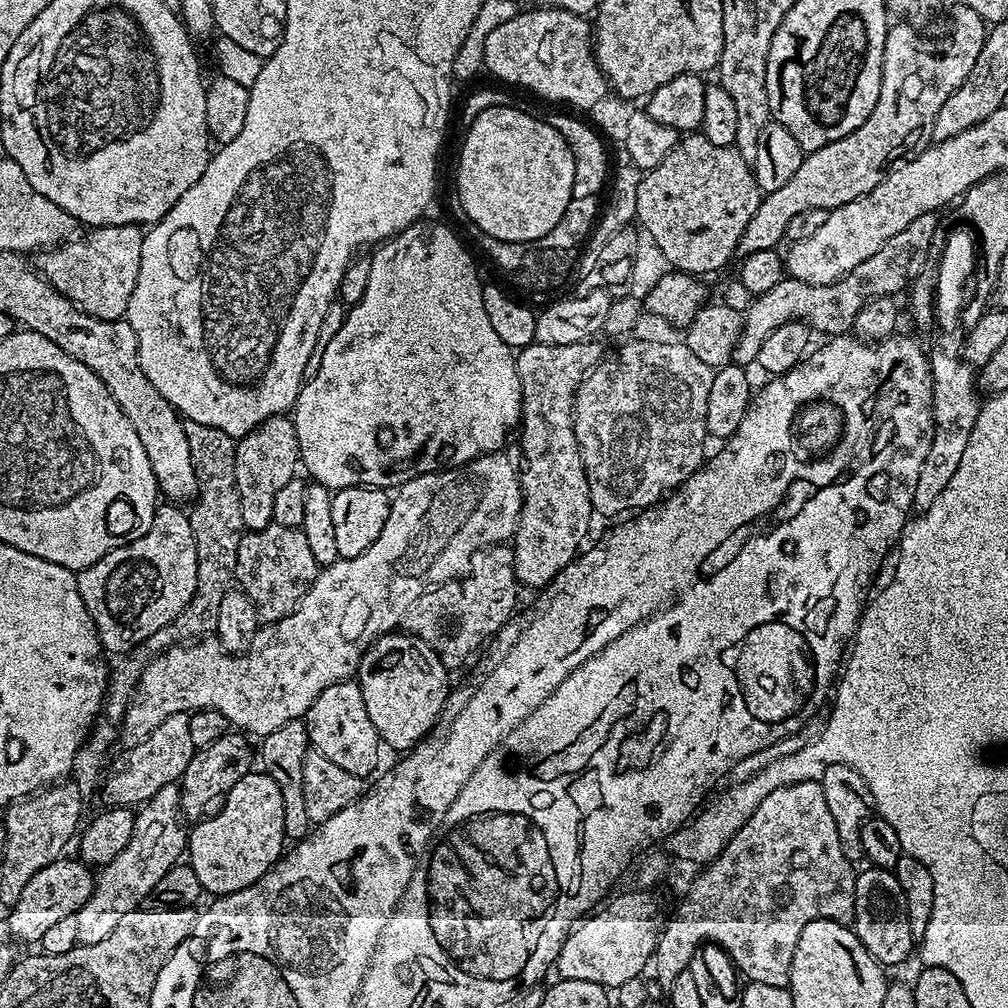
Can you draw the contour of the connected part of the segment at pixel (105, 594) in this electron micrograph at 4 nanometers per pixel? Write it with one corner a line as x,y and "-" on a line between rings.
172,502
159,505
154,514
154,522
142,538
120,548
110,550
98,562
76,572
78,594
90,614
100,639
100,647
105,653
127,654
133,647
156,632
163,632
165,626
190,602
194,586
198,582
198,554
194,542
194,530
188,521
188,512

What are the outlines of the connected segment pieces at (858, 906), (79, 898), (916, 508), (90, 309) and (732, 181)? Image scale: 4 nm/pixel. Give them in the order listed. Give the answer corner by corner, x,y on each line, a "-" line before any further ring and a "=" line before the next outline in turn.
868,866
865,869
865,872
860,870
856,874
856,889
854,890
854,910
856,913
850,927
862,942
862,946
866,946
866,950
880,965
900,964
911,952
912,955
914,952
910,918
906,918
906,898
902,898
902,886
898,886
895,871
875,866
=
61,858
50,862
50,866
42,866
22,894
7,909
8,932
16,940
24,944
35,945
46,934
46,929
54,926
61,918
75,916
76,911
92,896
94,872
89,865
79,858
=
948,352
931,353
932,365
932,417
936,425
930,442
930,450
922,462
922,470
918,470
918,486
914,490
912,512
919,514
930,510
934,498
946,490
946,482
954,478
954,470
958,470
958,462
962,462
962,453
966,450
966,442
970,442
970,430
974,430
974,422
980,413
982,403
978,391
978,380
971,364
962,358
951,356
=
123,224
109,228
92,228
85,232
88,232
85,236
77,235
41,251
38,271
50,282
50,286
54,286
54,290
58,290
58,294
65,296
71,304
75,304
86,314
99,320
119,320
127,317
130,294
134,294
134,286
138,282
138,266
142,266
145,229
134,224
=
688,134
677,139
674,150
658,162
658,166
647,169
637,190
636,220
639,227
648,231
656,248
669,260
671,267
678,272
701,274
716,272
732,255
737,255
738,245
750,218
758,210
762,193
756,184
752,165
738,154
733,146
714,146
702,134

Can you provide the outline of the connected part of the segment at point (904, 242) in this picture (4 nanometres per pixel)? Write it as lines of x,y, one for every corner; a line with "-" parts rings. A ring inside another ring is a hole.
935,212
922,214
922,218
914,218
914,222
906,226
906,230
894,234
894,238
884,243
878,254
870,254
866,262
854,266
854,270
850,270
850,274
846,274
841,280
829,284
807,284
801,280
785,278
778,282
778,286
770,286
766,294
755,297
748,305
744,328
732,352
732,360
741,366
755,365
766,338
780,326
792,321
800,321
813,333
825,332
823,335
828,338
851,333
858,318
858,310
862,310
866,302
879,296
895,297
896,292
903,288
904,292
912,284
922,270
926,250
929,249
930,238
937,225
938,216

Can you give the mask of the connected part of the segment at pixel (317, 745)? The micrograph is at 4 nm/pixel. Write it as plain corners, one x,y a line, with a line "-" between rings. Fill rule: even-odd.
355,679
326,686
326,690
314,698
302,719
308,731
309,745
315,751
326,754
330,762
342,766
342,770
368,778
381,767
382,741
374,730
374,722
370,722
370,714
366,714
366,702
362,702
362,690

